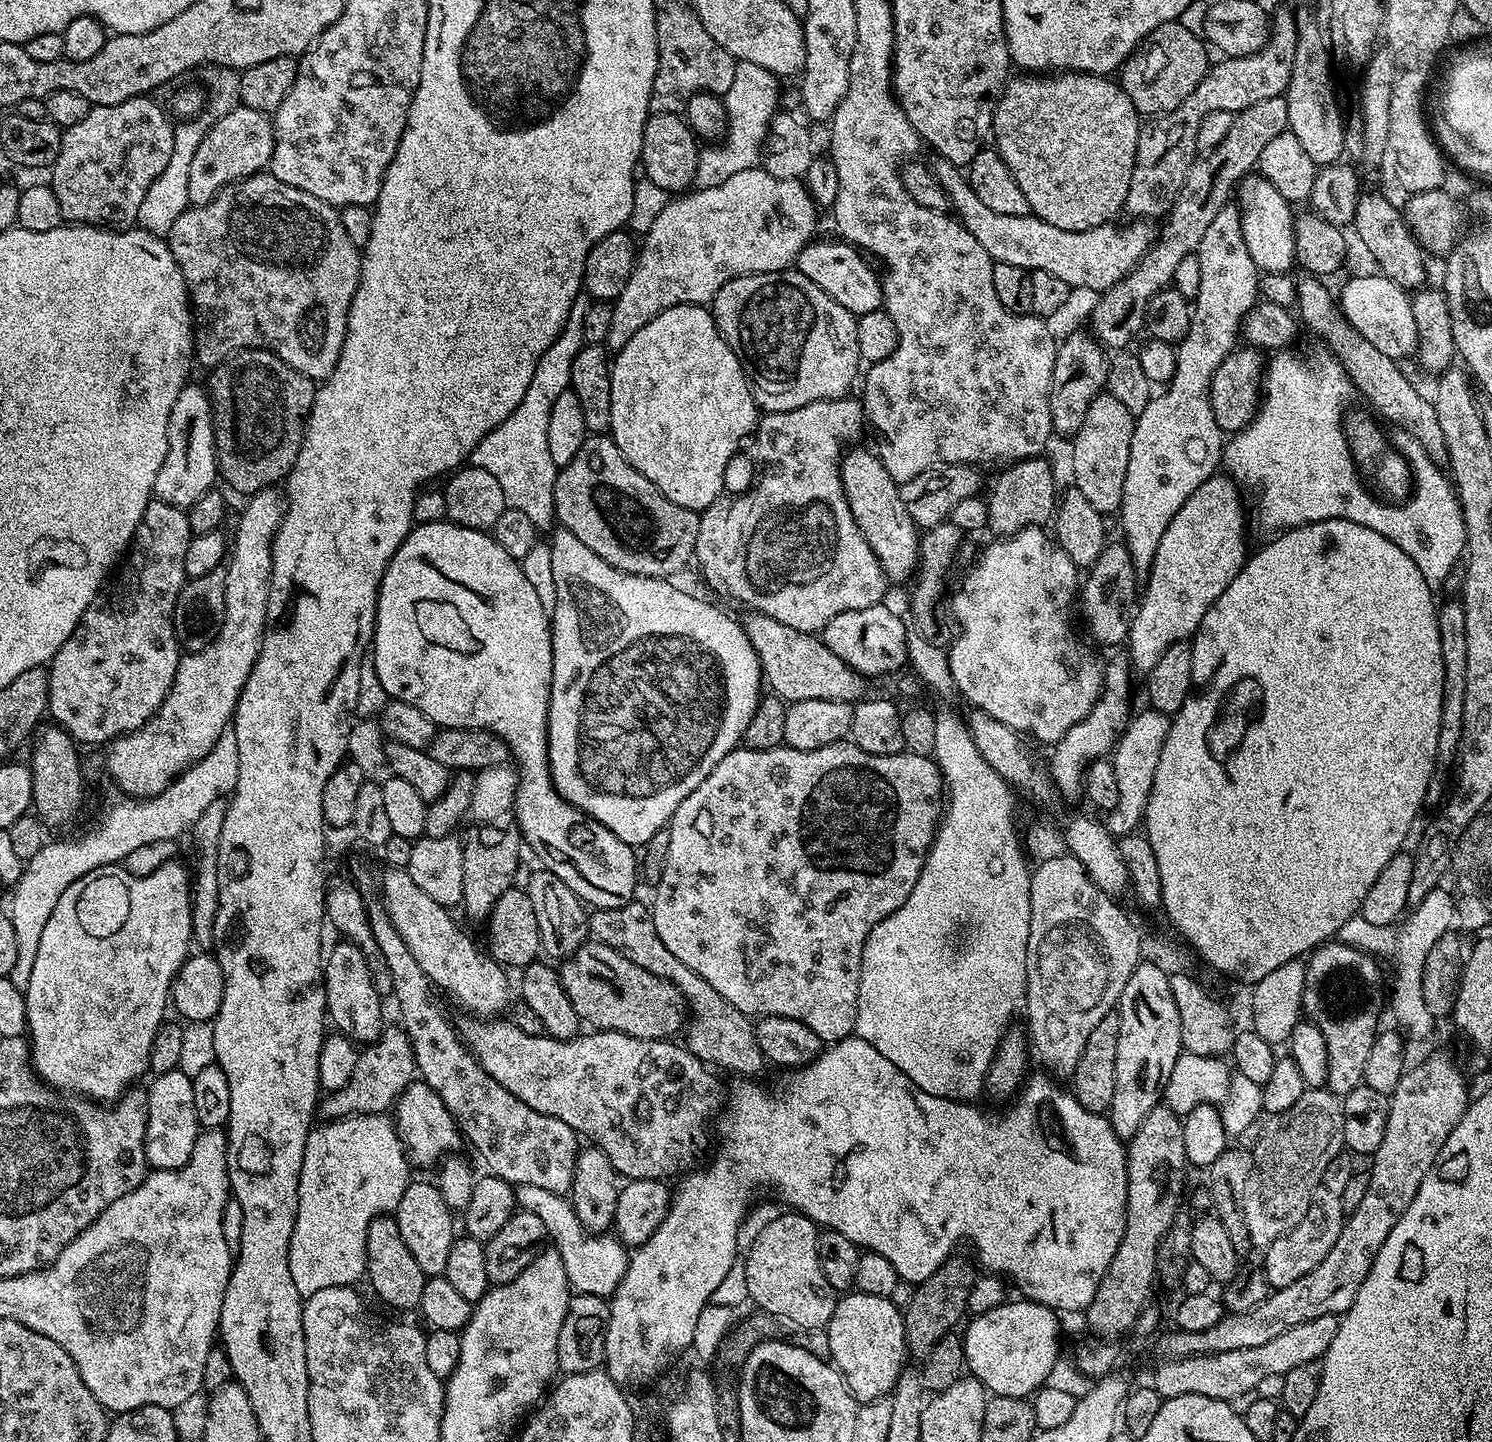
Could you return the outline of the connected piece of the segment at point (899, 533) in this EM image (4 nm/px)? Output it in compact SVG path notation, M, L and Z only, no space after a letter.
M851 448L843 453L840 461L840 481L848 499L850 514L854 514L854 522L858 522L866 542L870 542L870 550L874 550L889 581L911 581L918 568L921 533L910 514L906 514L906 506L902 506L900 485L890 478L890 474L886 474L886 466L882 466L875 451Z

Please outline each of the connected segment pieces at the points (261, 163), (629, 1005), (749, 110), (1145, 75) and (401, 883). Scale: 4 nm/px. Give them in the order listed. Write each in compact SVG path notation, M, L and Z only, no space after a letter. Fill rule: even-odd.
M233 106L221 112L208 125L198 150L190 162L190 178L186 178L188 203L193 208L206 206L227 184L236 184L247 176L263 172L272 163L274 150L273 121L269 113L250 110L243 106Z
M586 942L561 964L564 965L559 965L558 971L562 986L581 1021L589 1020L593 1029L662 1040L675 1037L675 1032L685 1027L686 1001L682 993L668 980L642 970L642 966L618 954L618 950L599 942Z
M737 63L734 82L730 90L724 93L722 101L727 112L728 127L722 143L700 148L700 157L696 163L696 188L709 188L726 182L738 170L757 167L761 163L764 141L768 139L768 127L772 117L778 111L776 103L780 100L780 88L777 77L762 66Z
M1175 20L1159 24L1159 26L1145 36L1144 42L1139 44L1135 52L1120 65L1118 69L1118 83L1136 107L1137 112L1144 118L1155 118L1165 112L1173 112L1202 82L1208 73L1210 59L1209 49L1199 35L1190 33L1186 27ZM1163 60L1172 60L1172 68L1144 68L1148 64L1160 64Z
M388 868L385 873L384 909L388 911L390 922L394 922L398 934L402 934L402 942L410 946L418 966L422 966L433 985L441 993L449 992L462 1007L468 1008L464 1010L469 1013L481 1018L499 1017L503 1013L500 1011L509 1007L509 973L483 947L476 948L475 942L466 933L460 932L459 926L452 921L453 913L434 902L430 894L424 893L418 882L410 878L408 871Z

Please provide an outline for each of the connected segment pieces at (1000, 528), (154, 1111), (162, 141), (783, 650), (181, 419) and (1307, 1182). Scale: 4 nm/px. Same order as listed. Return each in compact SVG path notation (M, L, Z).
M1043 455L1032 456L1028 460L1018 460L1007 465L1008 468L992 484L992 493L986 496L988 502L987 531L1003 538L1021 532L1024 528L1044 526L1053 519L1058 503L1056 476Z
M183 1070L162 1073L155 1077L148 1094L148 1121L144 1153L149 1165L157 1168L181 1168L194 1150L194 1142L202 1131L198 1122L198 1110L194 1110L194 1086L192 1076Z
M135 96L126 102L118 102L118 106L89 107L82 122L63 129L58 158L50 169L50 183L54 194L58 194L58 206L62 206L62 214L69 225L87 224L123 230L136 224L146 190L150 190L162 170L166 170L174 150L174 120L164 113L158 101L152 99L156 98Z
M755 610L742 616L744 633L752 640L752 648L760 659L760 671L773 693L785 702L806 698L826 698L834 702L859 702L865 699L869 681L856 672L834 650L824 645L819 635L782 626L778 618Z
M195 382L185 384L178 394L178 402L170 410L170 426L168 427L168 449L162 462L162 470L158 470L158 478L154 478L155 499L188 509L202 494L213 491L217 483L216 443L212 433L212 403L208 397L207 387L200 388Z
M1327 1087L1308 1088L1290 1110L1282 1110L1282 1114L1268 1116L1263 1121L1264 1129L1260 1137L1255 1137L1250 1149L1254 1158L1254 1183L1244 1198L1244 1217L1250 1230L1253 1249L1263 1250L1270 1247L1282 1234L1286 1234L1306 1214L1312 1201L1312 1195L1320 1184L1322 1174L1326 1174L1326 1166L1334 1162L1334 1158L1345 1151L1344 1146L1344 1105L1341 1097L1329 1092Z

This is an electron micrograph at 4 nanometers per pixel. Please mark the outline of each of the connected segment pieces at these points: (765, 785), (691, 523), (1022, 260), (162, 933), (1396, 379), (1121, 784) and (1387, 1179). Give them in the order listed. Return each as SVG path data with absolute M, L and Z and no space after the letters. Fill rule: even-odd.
M851 742L822 746L818 750L794 750L787 746L754 750L737 746L722 758L722 762L718 762L718 766L714 766L714 770L710 770L710 774L706 774L706 778L702 778L702 782L698 782L696 789L680 803L678 810L674 810L667 825L670 854L666 854L666 870L662 870L662 878L654 885L656 897L650 900L654 930L658 930L662 946L666 946L678 962L686 962L694 974L702 974L702 978L706 978L706 982L726 998L726 1002L742 1010L749 1018L794 1018L810 1026L825 1045L834 1045L856 1030L862 954L868 936L878 922L894 914L894 910L910 898L910 890L914 890L914 882L918 882L922 874L945 807L944 778L940 775L939 764L931 756L905 751L889 756L866 754L866 750Z
M592 434L582 442L582 450L574 454L572 461L563 465L557 471L554 482L554 506L556 507L556 520L559 527L570 530L582 546L590 546L602 562L610 562L618 570L626 574L639 576L658 576L661 578L675 577L675 572L680 572L694 560L696 545L701 543L700 516L701 513L694 508L678 506L678 502L670 502L618 450L618 446L608 434Z
M937 159L935 163L936 178L946 190L955 219L966 230L970 230L970 234L974 234L978 242L982 242L982 250L986 250L986 254L990 254L995 263L1022 266L1031 273L1046 270L1046 274L1055 274L1074 290L1089 288L1093 294L1099 294L1114 286L1119 280L1126 278L1130 270L1134 270L1134 266L1146 255L1158 235L1157 229L1147 220L1133 219L1128 222L1132 224L1125 228L1115 228L1117 225L1109 222L1085 232L1071 232L1058 230L1058 226L1050 226L1050 222L1042 222L1031 214L994 214L994 210L990 210L990 206L986 206L979 200L978 194L974 194L965 173L957 165L941 159Z
M173 858L166 863L158 866L153 873L148 876L131 876L126 874L125 869L120 866L96 866L92 871L88 872L82 878L78 878L70 886L66 886L66 894L62 894L62 898L58 898L58 906L54 906L54 914L50 914L46 926L42 930L42 939L38 942L38 958L34 958L34 970L30 970L30 982L27 988L23 989L24 1001L26 1002L26 1018L28 1019L28 1027L26 1029L27 1039L30 1041L32 1049L32 1067L36 1069L36 1075L44 1081L45 1084L59 1090L64 1094L75 1094L81 1098L95 1100L97 1102L115 1102L128 1091L129 1087L137 1083L136 1080L143 1072L149 1071L149 1060L151 1058L152 1043L158 1034L160 1027L165 1023L166 1016L164 1011L169 1011L170 997L172 994L172 981L180 973L180 967L188 961L190 953L194 948L194 939L192 933L192 881L190 879L189 869L186 870L179 864L179 859Z
M1301 271L1295 277L1296 304L1299 319L1318 336L1324 336L1327 351L1335 356L1337 362L1343 366L1344 372L1352 379L1353 387L1370 403L1377 412L1385 416L1398 427L1403 428L1411 439L1416 440L1426 450L1426 454L1438 465L1448 463L1446 438L1442 438L1442 425L1438 422L1438 414L1434 410L1431 399L1423 396L1410 381L1404 377L1404 372L1397 361L1386 357L1381 351L1368 342L1344 317L1343 310L1334 299L1334 292L1327 288L1321 277L1310 272ZM1304 319L1304 322L1303 322Z
M1146 708L1144 712L1135 713L1130 719L1123 734L1113 749L1111 762L1114 774L1117 775L1118 806L1109 815L1108 825L1112 834L1123 838L1137 831L1143 823L1145 808L1149 802L1150 790L1153 789L1154 773L1157 770L1158 758L1169 733L1171 717L1161 712Z
M1436 1052L1433 1056L1425 1058L1421 1064L1416 1064L1407 1069L1401 1076L1398 1086L1393 1090L1388 1102L1388 1121L1386 1122L1386 1134L1382 1138L1382 1146L1378 1146L1378 1150L1370 1158L1372 1164L1372 1173L1368 1176L1368 1185L1364 1188L1364 1193L1360 1196L1360 1205L1356 1209L1351 1209L1350 1215L1345 1219L1342 1226L1342 1234L1338 1234L1338 1242L1334 1242L1334 1250L1330 1250L1330 1254L1326 1254L1326 1258L1322 1258L1322 1262L1318 1266L1314 1266L1314 1270L1310 1270L1310 1274L1306 1274L1302 1278L1298 1278L1298 1282L1290 1282L1290 1286L1285 1288L1277 1288L1269 1291L1268 1296L1260 1304L1253 1306L1248 1312L1228 1312L1214 1326L1210 1326L1210 1330L1198 1330L1197 1332L1182 1332L1172 1330L1168 1336L1168 1353L1172 1358L1182 1356L1205 1356L1206 1354L1222 1354L1226 1350L1247 1350L1253 1346L1262 1346L1265 1342L1271 1342L1272 1339L1278 1338L1278 1334L1282 1334L1286 1330L1290 1330L1294 1326L1302 1326L1302 1322L1314 1322L1314 1318L1322 1318L1323 1316L1341 1317L1345 1312L1350 1310L1350 1306L1354 1302L1354 1298L1358 1294L1358 1290L1362 1286L1362 1282L1366 1282L1366 1274L1370 1274L1370 1266L1374 1262L1374 1258L1378 1254L1378 1250L1382 1250L1382 1242L1386 1242L1390 1230L1394 1230L1394 1226L1398 1222L1398 1218L1402 1218L1402 1214L1406 1214L1406 1206L1410 1206L1410 1202L1414 1202L1414 1194L1418 1194L1418 1186L1422 1186L1422 1178L1434 1166L1434 1162L1438 1158L1438 1154L1442 1150L1442 1146L1446 1146L1446 1138L1450 1138L1450 1130L1454 1130L1454 1126L1458 1126L1458 1122L1462 1118L1462 1114L1468 1109L1470 1103L1470 1095L1468 1096L1468 1084L1464 1081L1464 1076L1460 1073L1460 1068L1447 1056L1444 1052Z

